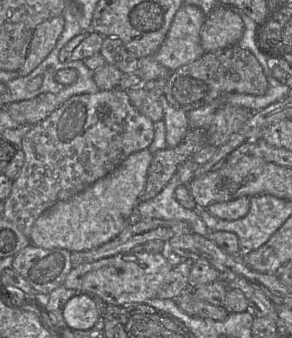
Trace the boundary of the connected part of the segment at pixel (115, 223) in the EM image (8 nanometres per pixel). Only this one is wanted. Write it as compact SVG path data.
M148 148L133 152L105 177L70 199L55 203L34 222L29 236L31 244L45 249L80 252L115 238L131 223L133 210L146 186L151 159L152 152Z

